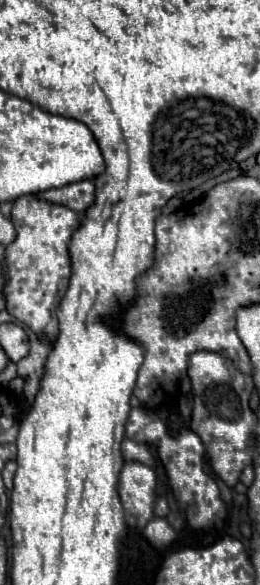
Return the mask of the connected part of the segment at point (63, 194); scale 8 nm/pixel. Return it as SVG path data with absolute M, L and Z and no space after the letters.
M84 179L58 189L48 189L44 193L38 193L36 197L54 205L66 205L72 211L84 211L94 201L94 183L90 179Z

